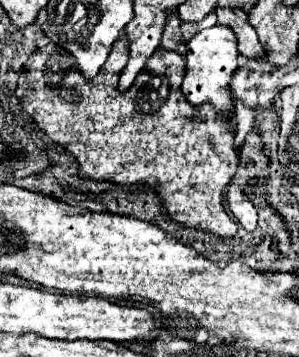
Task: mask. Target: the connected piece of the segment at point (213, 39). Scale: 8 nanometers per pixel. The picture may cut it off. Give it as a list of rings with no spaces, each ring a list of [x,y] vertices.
[[[214,25],[210,29],[202,29],[186,43],[186,75],[182,81],[182,93],[192,105],[210,103],[218,109],[218,115],[234,117],[236,99],[232,97],[230,81],[238,69],[238,51],[236,51],[236,35],[230,27]]]

